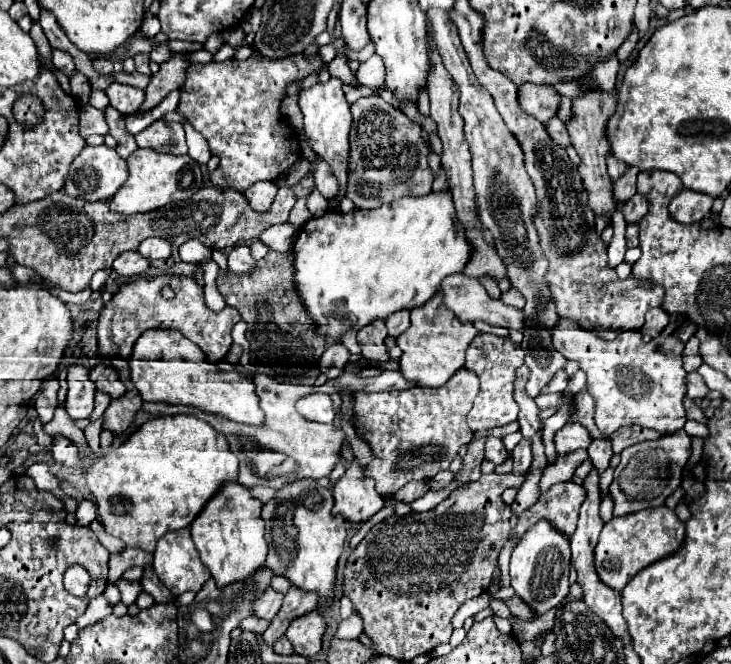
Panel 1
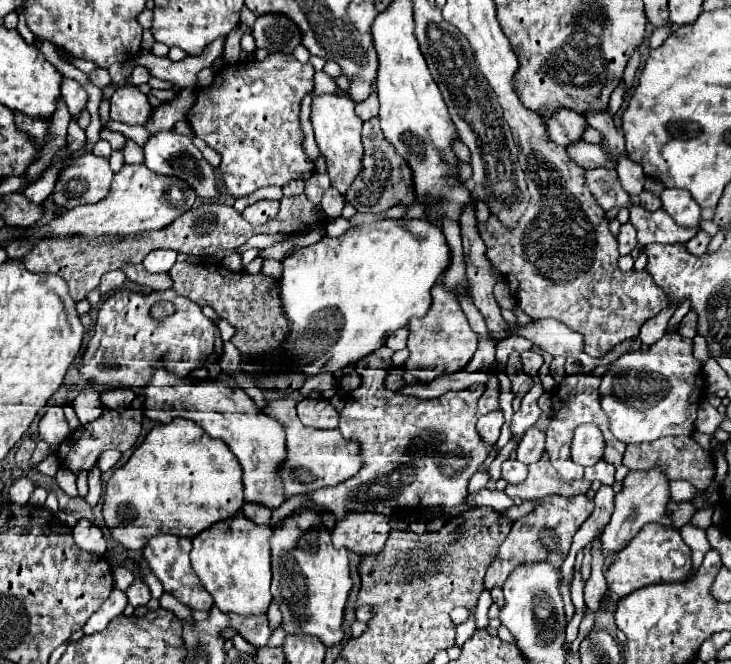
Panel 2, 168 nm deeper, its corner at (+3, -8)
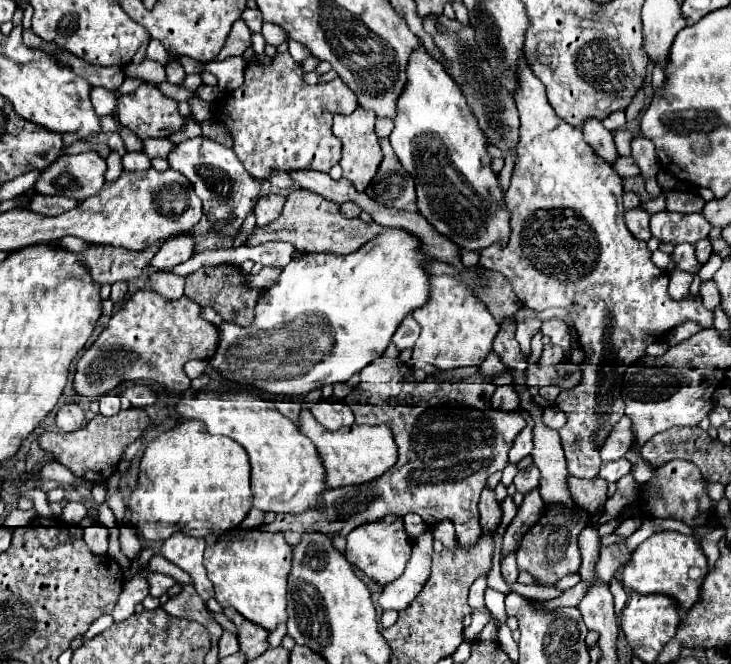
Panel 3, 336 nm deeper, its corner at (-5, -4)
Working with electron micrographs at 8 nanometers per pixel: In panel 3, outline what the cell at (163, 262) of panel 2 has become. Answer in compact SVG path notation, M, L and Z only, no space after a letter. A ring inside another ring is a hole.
M183 234L177 238L167 240L159 252L151 260L151 268L163 270L163 268L173 268L185 260L189 260L195 254L195 238L191 234Z

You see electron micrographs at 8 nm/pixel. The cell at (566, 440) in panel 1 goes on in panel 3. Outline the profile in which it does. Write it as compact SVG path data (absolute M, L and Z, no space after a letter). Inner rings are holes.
M623 416L621 422L613 426L611 434L601 446L601 460L619 460L633 444L635 444L635 434L631 434L631 418Z

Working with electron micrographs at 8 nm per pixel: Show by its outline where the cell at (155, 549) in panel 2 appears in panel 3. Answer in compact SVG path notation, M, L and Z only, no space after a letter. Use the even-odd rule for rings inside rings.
M177 532L164 541L160 553L169 562L191 574L191 578L195 580L197 594L207 602L209 598L213 598L213 586L203 568L203 550L205 550L203 538L191 538L183 532Z

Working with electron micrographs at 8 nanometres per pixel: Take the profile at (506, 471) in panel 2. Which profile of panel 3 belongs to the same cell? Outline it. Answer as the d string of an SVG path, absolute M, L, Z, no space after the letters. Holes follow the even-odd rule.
M529 466L525 472L517 472L513 484L517 486L517 492L527 494L539 486L539 470L535 466Z

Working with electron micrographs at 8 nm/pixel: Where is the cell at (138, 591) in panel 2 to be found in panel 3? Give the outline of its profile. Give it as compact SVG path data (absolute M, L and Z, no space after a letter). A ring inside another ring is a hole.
M149 572L147 574L147 580L149 580L149 594L151 596L161 596L165 594L173 584L177 584L175 578L171 576L165 576L165 574L157 574L157 572Z

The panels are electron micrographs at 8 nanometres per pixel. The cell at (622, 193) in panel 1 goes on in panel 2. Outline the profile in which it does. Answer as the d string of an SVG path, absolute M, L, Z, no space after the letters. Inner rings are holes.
M623 154L623 156L619 158L617 174L619 174L619 180L621 180L623 190L625 190L629 196L639 196L639 194L641 194L643 182L645 182L643 168L639 168L639 164L635 164L633 160L627 160L627 154Z

